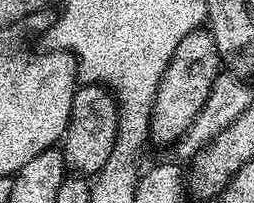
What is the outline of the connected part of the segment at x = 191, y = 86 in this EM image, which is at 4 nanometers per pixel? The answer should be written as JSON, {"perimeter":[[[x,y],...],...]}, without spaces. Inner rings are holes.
{"perimeter":[[[199,30],[188,34],[188,38],[184,38],[184,42],[176,46],[176,54],[172,54],[172,62],[168,62],[168,70],[164,70],[160,78],[160,86],[156,90],[152,106],[150,140],[153,143],[170,146],[181,140],[204,102],[208,102],[208,94],[212,94],[212,82],[216,82],[222,67],[222,60],[218,57],[209,31]]]}

